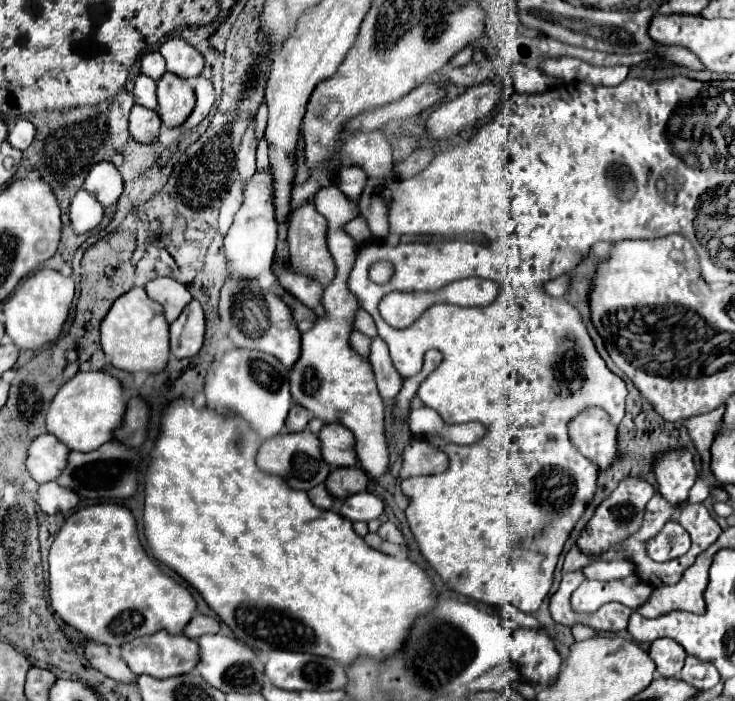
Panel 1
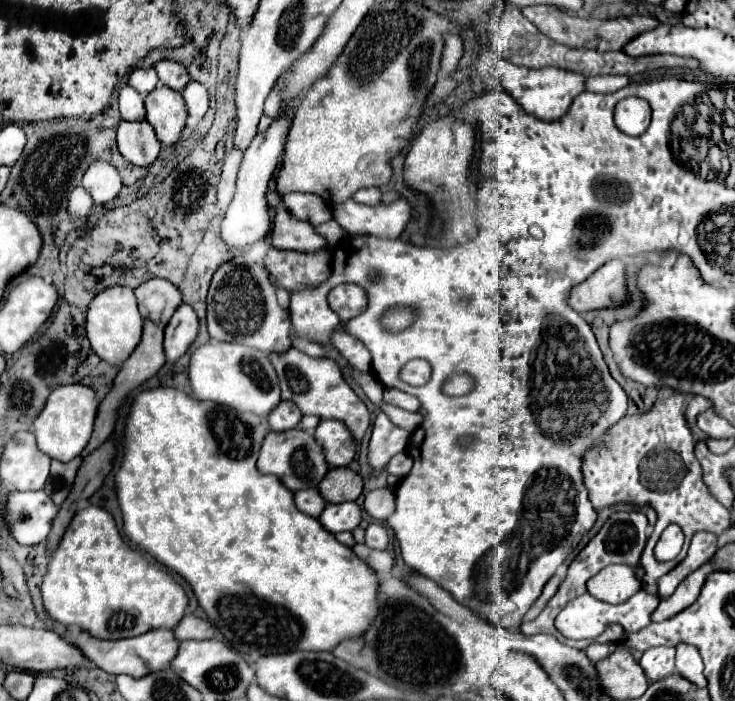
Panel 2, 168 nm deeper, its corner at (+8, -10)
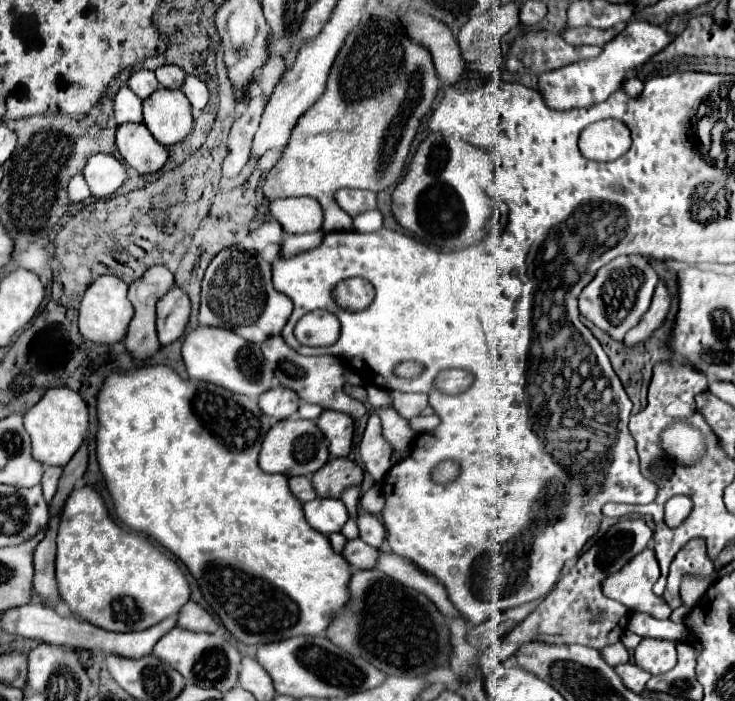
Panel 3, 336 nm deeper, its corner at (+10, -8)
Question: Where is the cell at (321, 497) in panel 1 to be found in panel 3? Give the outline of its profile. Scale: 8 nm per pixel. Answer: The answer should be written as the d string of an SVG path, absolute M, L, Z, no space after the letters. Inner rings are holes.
M292 477L290 479L290 491L294 493L294 497L300 501L300 503L306 503L310 499L316 499L316 491L310 483L308 477Z

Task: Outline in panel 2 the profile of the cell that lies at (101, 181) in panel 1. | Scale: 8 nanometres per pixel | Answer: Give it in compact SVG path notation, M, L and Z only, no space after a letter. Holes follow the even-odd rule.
M94 161L82 177L82 187L92 195L96 205L104 205L120 193L122 179L108 161Z

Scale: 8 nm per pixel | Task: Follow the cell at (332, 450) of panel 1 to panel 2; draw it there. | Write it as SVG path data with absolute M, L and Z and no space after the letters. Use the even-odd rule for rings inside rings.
M320 421L320 425L314 431L314 437L318 443L322 443L330 467L346 467L354 459L356 441L342 421Z

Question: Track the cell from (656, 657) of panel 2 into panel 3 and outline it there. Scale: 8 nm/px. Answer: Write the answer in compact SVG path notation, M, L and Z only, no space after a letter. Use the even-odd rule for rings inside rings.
M642 639L634 651L636 665L650 675L660 675L676 665L676 643L666 639Z

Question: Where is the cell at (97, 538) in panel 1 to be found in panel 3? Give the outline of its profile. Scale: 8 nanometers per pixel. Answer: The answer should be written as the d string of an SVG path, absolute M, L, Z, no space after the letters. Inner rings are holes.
M92 487L74 489L64 505L62 523L58 529L58 551L56 551L56 583L60 599L68 605L72 613L80 619L102 627L106 631L142 631L166 617L178 615L182 605L190 599L190 587L178 565L156 549L146 537L138 533L128 533L118 527L102 501L102 497Z

